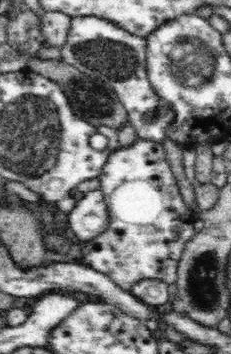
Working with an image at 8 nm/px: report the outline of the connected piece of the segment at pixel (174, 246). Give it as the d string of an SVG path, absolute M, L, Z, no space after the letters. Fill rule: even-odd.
M139 138L134 145L126 149L119 147L108 157L98 178L101 185L99 189L103 191L110 214L110 227L102 235L84 243L86 261L83 263L104 273L118 287L127 292L131 291L133 285L144 280L159 279L169 284L174 283L177 279L178 261L184 247L189 240L194 241L197 236L194 230L196 214L182 199L178 181L166 160L166 151L162 143Z

